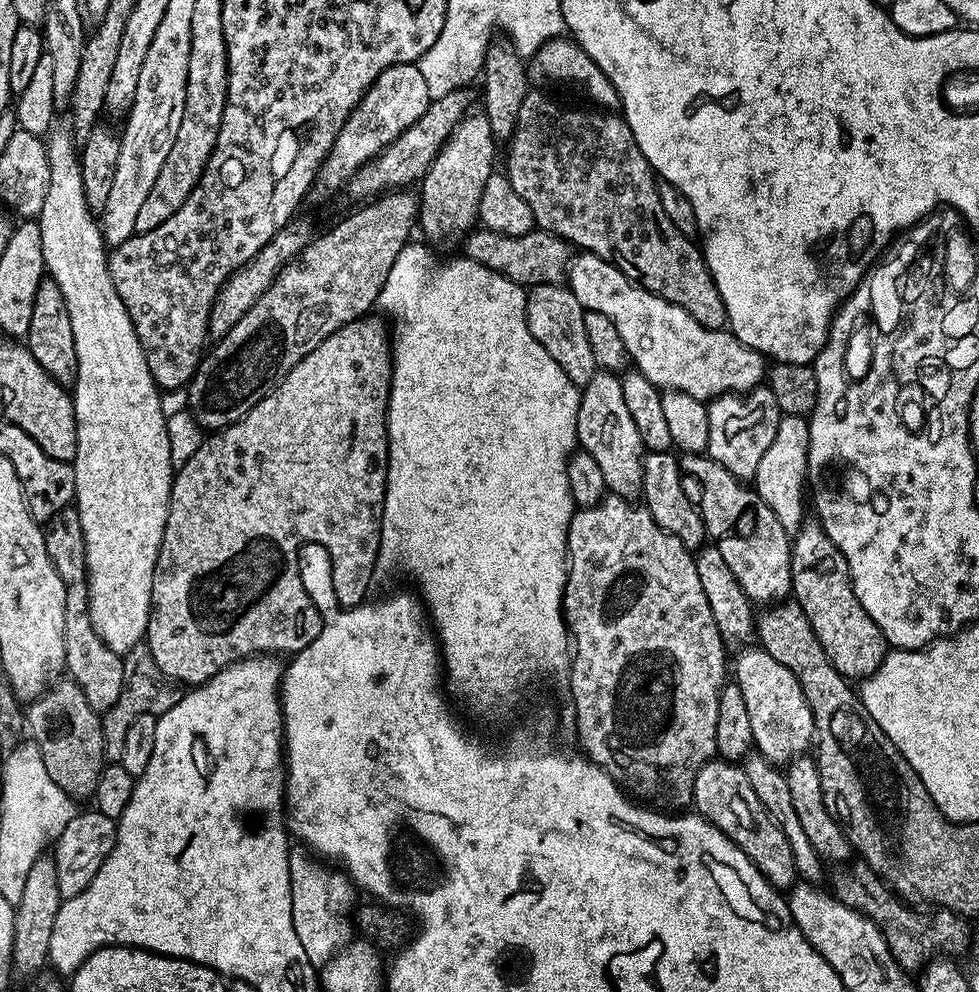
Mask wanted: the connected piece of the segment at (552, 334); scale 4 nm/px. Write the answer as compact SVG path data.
M537 284L527 293L526 318L530 334L566 370L566 378L578 386L586 385L598 371L594 362L594 350L590 350L590 338L586 338L585 308L574 298L572 289L564 284Z

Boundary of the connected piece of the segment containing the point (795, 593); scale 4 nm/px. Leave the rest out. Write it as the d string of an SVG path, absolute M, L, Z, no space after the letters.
M805 519L800 531L795 533L792 570L792 596L806 614L814 634L818 634L826 658L830 658L836 671L849 681L863 682L873 676L884 663L886 641L870 614L862 610L862 602L858 602L854 594L846 558L842 558L842 550L834 546L819 519Z

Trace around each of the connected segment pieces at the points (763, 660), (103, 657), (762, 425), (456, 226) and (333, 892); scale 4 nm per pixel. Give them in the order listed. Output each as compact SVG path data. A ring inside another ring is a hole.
M748 646L736 660L736 676L734 682L742 690L742 699L746 702L746 711L750 713L750 730L755 751L765 756L777 766L787 765L797 757L805 755L813 747L814 733L816 731L813 720L812 707L806 702L802 686L782 662L774 662L770 654L760 646Z
M69 506L63 512L53 516L46 524L48 547L53 557L65 556L62 575L66 586L66 662L67 675L86 694L86 702L95 712L106 713L118 702L124 685L124 662L119 653L110 650L94 630L88 613L88 582L86 568L78 562L82 548L78 543L84 535L80 529L80 516L75 507ZM76 560L77 564L76 564Z
M761 386L743 394L718 396L708 404L710 418L710 442L707 455L714 462L726 466L730 474L745 482L755 481L758 466L766 450L770 450L770 442L774 442L774 434L778 434L782 413L774 398L771 388Z
M472 110L448 136L448 141L428 167L418 191L418 228L428 240L463 241L477 227L482 202L482 190L494 175L492 159L496 156L498 141L492 136L490 122L483 111Z
M295 845L289 851L288 865L290 866L291 878L291 921L294 923L294 932L298 937L298 942L302 945L302 950L306 953L307 960L317 970L322 970L355 937L354 926L349 921L342 922L342 920L346 915L347 919L357 907L356 895L358 895L358 889L346 872L330 867L321 859L314 857L307 845Z

